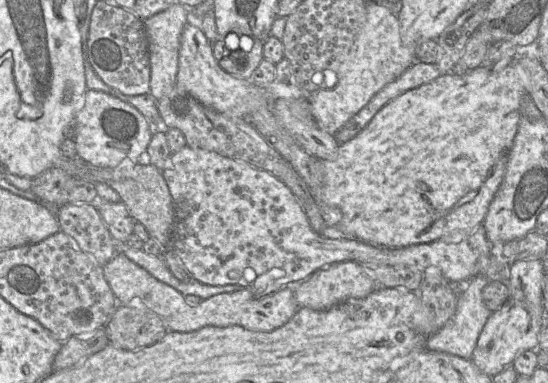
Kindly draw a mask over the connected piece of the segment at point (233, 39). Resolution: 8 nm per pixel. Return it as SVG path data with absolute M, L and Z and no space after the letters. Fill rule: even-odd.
M230 33L226 39L218 39L212 43L212 53L218 65L227 73L246 80L251 80L254 70L263 60L263 45L265 40L250 36L238 36Z

